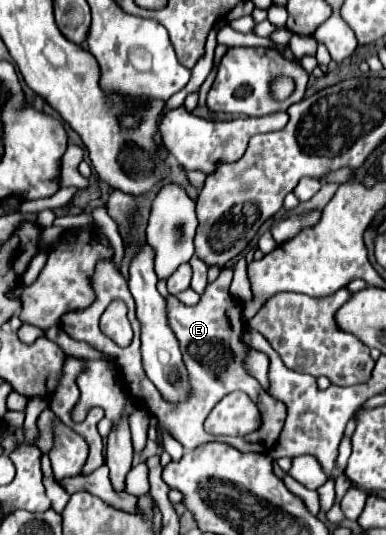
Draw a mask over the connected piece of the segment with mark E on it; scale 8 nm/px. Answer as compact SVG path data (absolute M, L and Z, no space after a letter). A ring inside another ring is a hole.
M114 258L110 260L100 260L94 276L92 276L92 288L96 294L96 300L92 302L92 306L88 306L88 310L76 310L76 312L68 312L64 314L64 318L60 320L60 328L78 342L86 342L90 344L94 350L102 352L104 356L110 358L110 362L114 364L114 368L118 370L118 378L124 380L124 390L126 394L136 402L138 408L148 410L152 416L156 416L166 428L170 428L170 432L174 432L174 438L184 446L184 450L194 450L196 446L208 444L208 442L226 442L234 448L238 448L240 452L268 452L276 440L278 434L284 426L284 418L286 418L286 410L284 410L284 402L270 398L268 394L264 394L262 386L258 384L258 380L254 380L252 376L248 376L242 368L242 358L246 352L246 344L240 340L240 334L244 330L244 318L242 318L242 306L240 302L236 302L230 294L228 294L228 286L232 282L232 268L224 268L220 272L220 276L210 282L206 286L206 290L200 294L200 302L194 306L184 306L182 302L178 302L176 296L166 296L166 310L168 310L168 324L180 344L182 350L182 358L188 370L188 378L192 384L190 396L184 402L174 402L168 408L168 402L160 396L160 392L152 386L152 382L140 374L138 370L138 348L140 348L140 322L136 318L136 308L134 308L134 300L130 296L126 278L118 272ZM112 300L122 300L128 306L128 320L134 328L134 340L130 346L120 348L116 346L102 330L100 330L100 316L102 312L108 308L108 304ZM240 390L244 394L250 396L250 400L258 406L260 410L260 418L262 424L256 432L246 434L246 436L210 436L204 432L204 420L210 414L210 410L214 408L216 402L220 402L226 394Z

